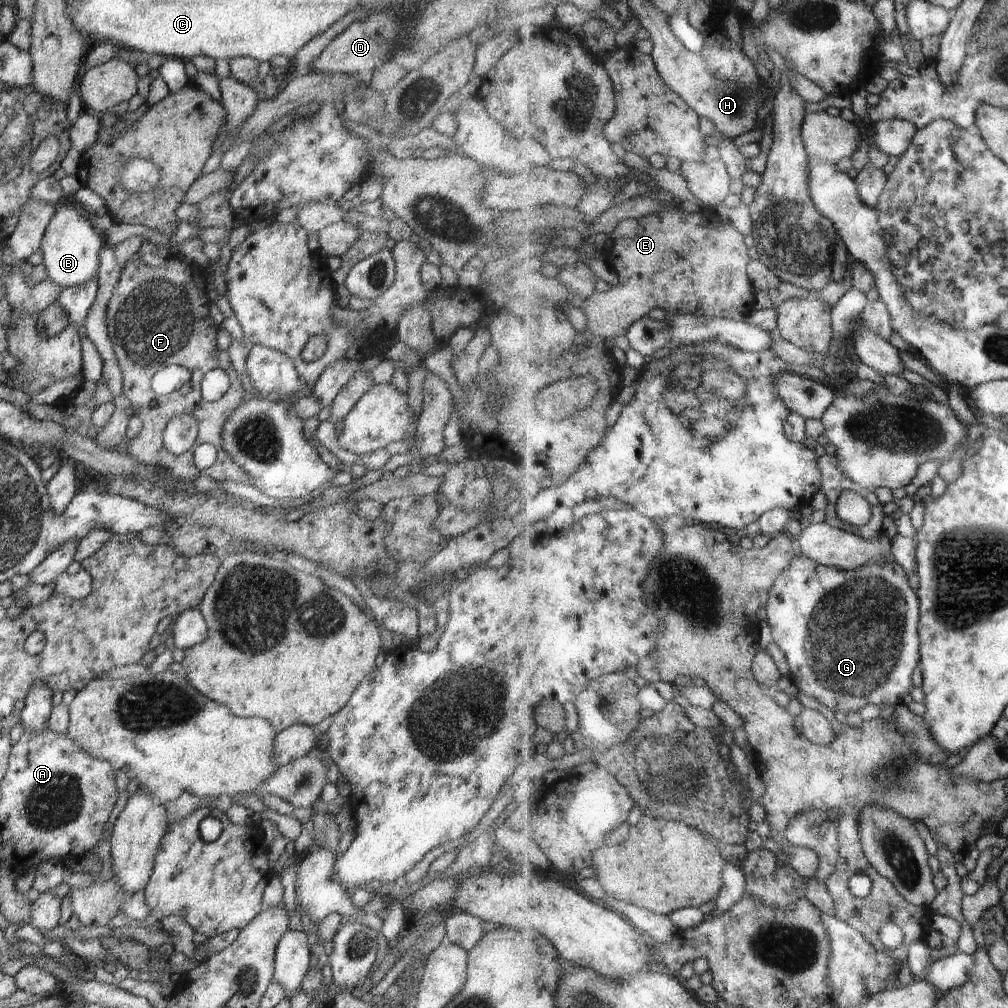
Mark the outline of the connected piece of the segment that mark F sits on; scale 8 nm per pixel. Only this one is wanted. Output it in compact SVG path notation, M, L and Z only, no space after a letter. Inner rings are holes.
M139 255L130 259L124 265L115 294L107 306L107 329L121 370L123 394L130 400L133 414L143 422L143 428L135 438L126 438L124 453L146 465L167 469L180 482L210 477L215 481L234 480L238 484L252 484L252 478L230 458L222 444L224 421L247 395L229 354L216 345L219 326L210 317L212 303L206 291L206 282L202 280L202 272L196 262L183 255L168 259L159 267L147 265ZM172 365L187 368L191 372L190 380L177 391L158 396L151 387L152 377ZM214 368L223 370L229 376L230 388L220 400L208 402L202 398L200 381ZM180 413L196 419L198 432L194 445L210 442L218 450L216 462L210 468L198 470L193 463L192 450L183 455L173 455L163 447L163 430L168 421Z

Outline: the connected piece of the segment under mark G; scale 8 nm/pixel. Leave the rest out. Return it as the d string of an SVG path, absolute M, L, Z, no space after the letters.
M799 553L795 558L792 566L784 571L784 576L780 576L780 580L776 582L776 586L771 590L772 600L768 600L768 616L770 616L770 624L774 628L774 640L782 646L787 662L791 667L790 677L793 682L809 696L814 696L820 702L830 707L839 716L844 716L848 712L858 712L862 708L866 708L868 704L882 704L884 706L892 706L892 704L902 704L902 698L908 696L910 690L914 688L914 672L916 668L921 668L921 636L920 636L920 620L921 620L921 602L919 592L910 586L907 570L900 564L895 555L890 555L889 559L881 561L872 561L863 567L851 570L839 569L838 567L824 566L823 564L813 561L810 557L806 557Z

